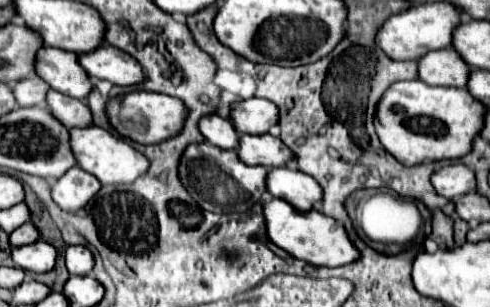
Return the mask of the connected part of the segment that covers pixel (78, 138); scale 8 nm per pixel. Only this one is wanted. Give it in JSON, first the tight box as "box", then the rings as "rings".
{"box":[69,125,147,185],"rings":[[[87,125],[87,127],[73,127],[69,129],[71,135],[71,151],[75,155],[77,165],[95,175],[101,185],[119,185],[119,183],[131,183],[135,177],[141,177],[147,171],[147,159],[135,151],[125,139],[113,137],[109,131],[97,127],[97,125]]]}

